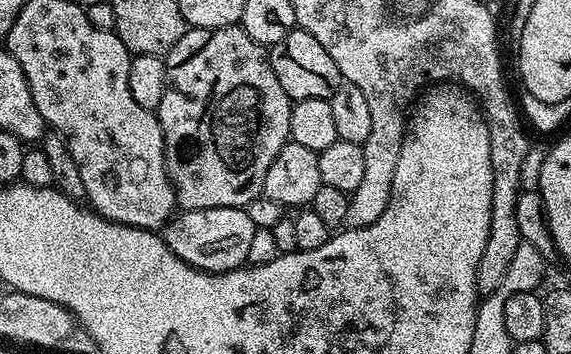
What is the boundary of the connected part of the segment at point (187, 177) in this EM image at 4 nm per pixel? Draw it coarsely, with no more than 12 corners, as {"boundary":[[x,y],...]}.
{"boundary":[[242,26],[165,56],[182,210],[246,208],[293,100]]}

